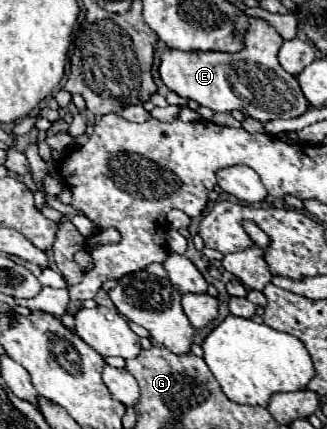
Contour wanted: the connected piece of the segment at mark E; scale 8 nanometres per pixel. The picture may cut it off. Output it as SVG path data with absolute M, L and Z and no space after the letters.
M251 18L251 30L245 34L245 48L235 54L227 52L181 52L167 50L161 56L159 74L169 90L185 100L191 98L215 112L239 110L245 116L257 118L263 124L269 120L289 120L307 112L307 100L295 76L287 74L277 60L283 38L271 24L261 18Z

